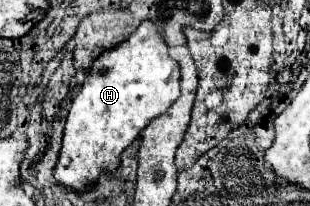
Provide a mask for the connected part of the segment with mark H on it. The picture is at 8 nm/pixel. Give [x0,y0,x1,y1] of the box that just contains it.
[54,20,180,190]

